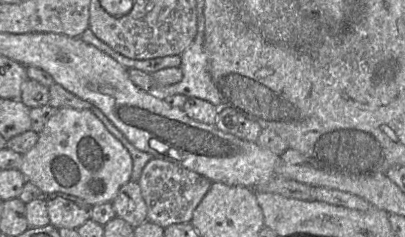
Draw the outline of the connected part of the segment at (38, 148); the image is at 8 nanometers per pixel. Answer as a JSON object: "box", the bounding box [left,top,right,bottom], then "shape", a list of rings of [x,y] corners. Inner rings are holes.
{"box":[19,107,132,206],"shape":[[[62,107],[45,123],[36,144],[22,155],[19,170],[43,195],[64,193],[93,206],[111,203],[121,186],[130,181],[132,159],[90,110]]]}

